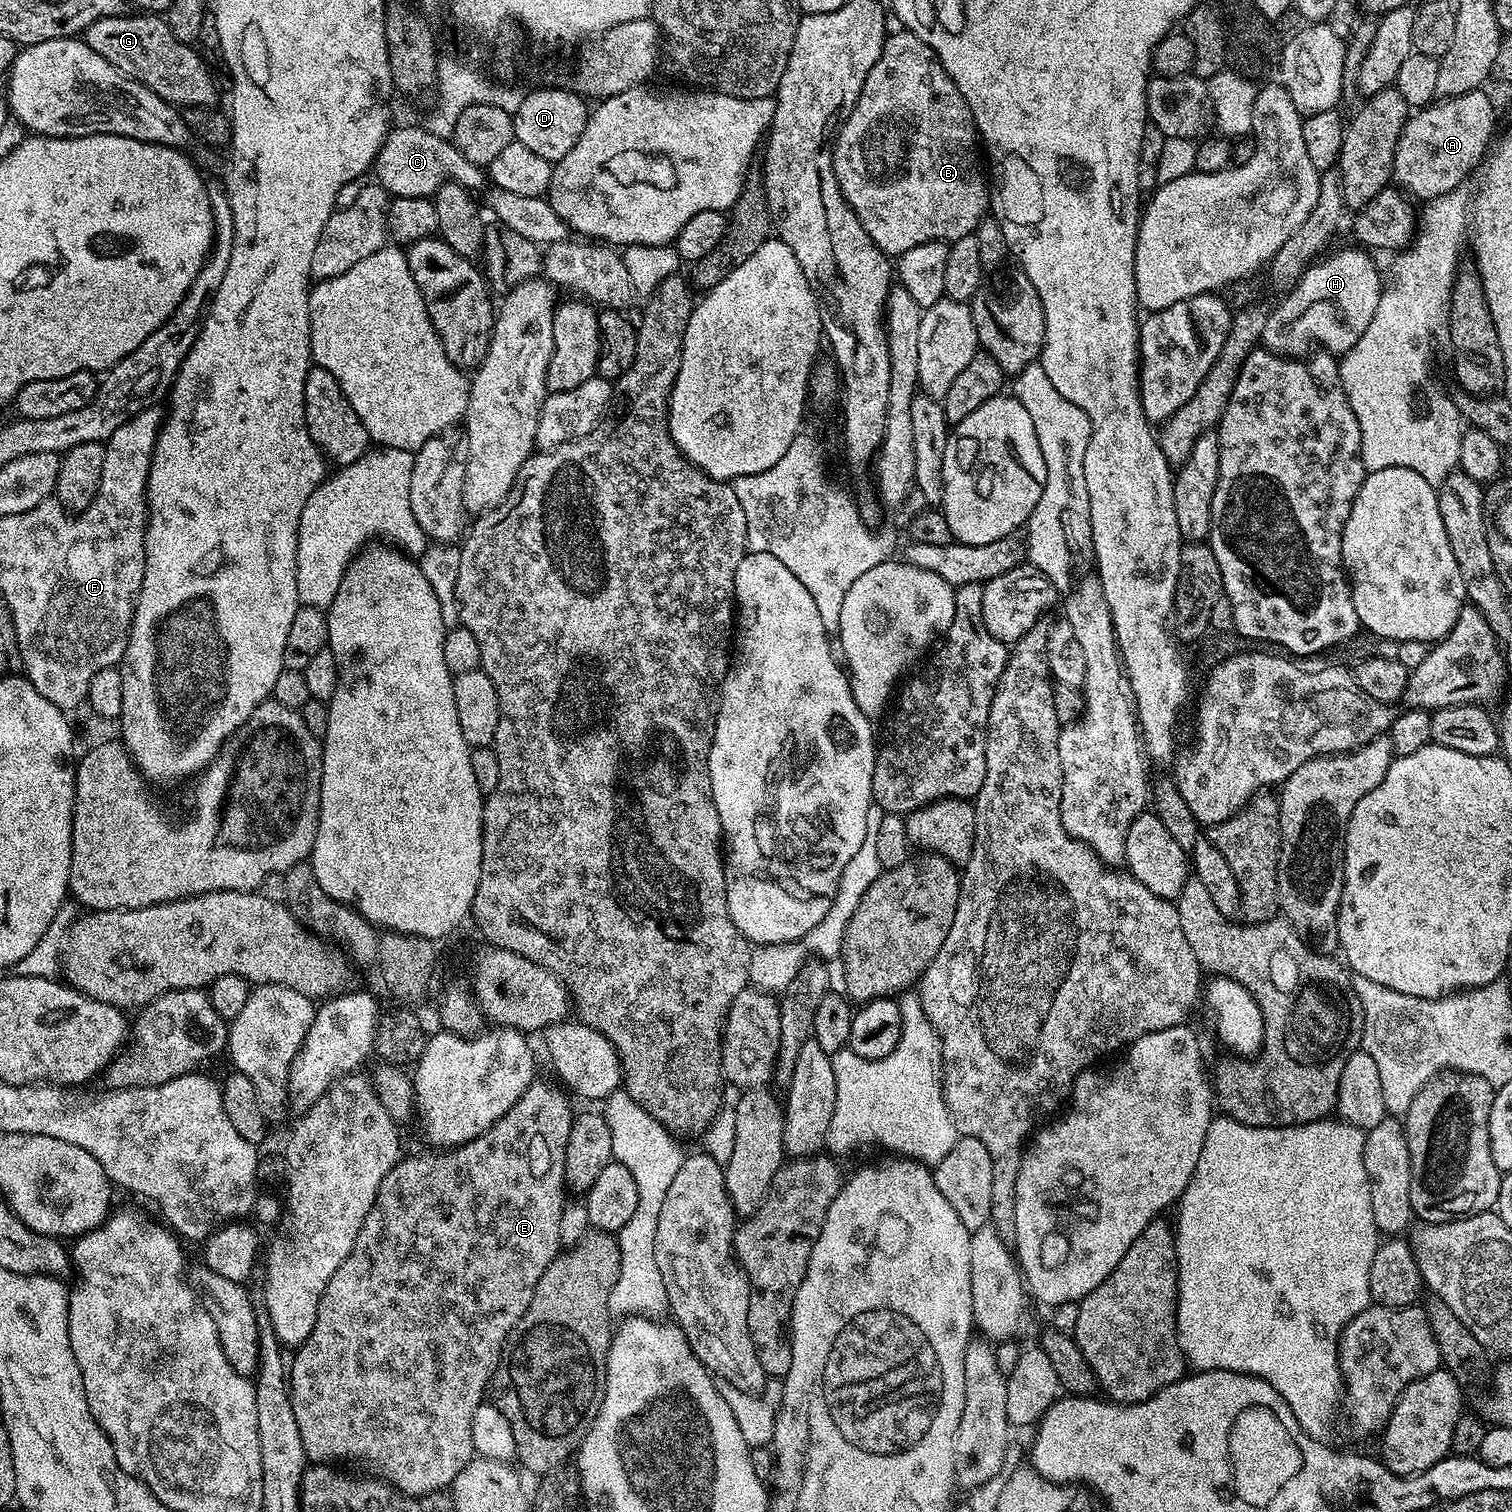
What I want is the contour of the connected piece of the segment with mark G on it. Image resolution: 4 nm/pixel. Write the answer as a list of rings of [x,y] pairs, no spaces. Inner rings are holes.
[[[129,14],[98,18],[98,22],[82,33],[82,39],[90,46],[90,50],[94,50],[94,54],[102,54],[110,66],[154,90],[154,94],[158,94],[168,104],[183,109],[217,103],[216,84],[212,81],[211,70],[199,56],[201,53],[193,45],[183,44],[175,37],[163,15]]]

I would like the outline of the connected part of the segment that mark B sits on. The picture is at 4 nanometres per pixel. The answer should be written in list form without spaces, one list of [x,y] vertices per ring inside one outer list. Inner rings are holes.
[[[905,30],[891,33],[884,41],[878,62],[874,62],[874,70],[870,70],[870,74],[866,74],[866,82],[858,94],[858,102],[854,106],[854,110],[840,125],[840,131],[836,134],[832,149],[834,174],[838,178],[838,186],[846,198],[846,202],[854,210],[858,222],[862,222],[866,234],[870,234],[873,242],[889,258],[901,256],[906,250],[914,250],[914,246],[922,246],[926,242],[935,240],[951,242],[973,235],[990,212],[990,184],[986,179],[985,169],[984,172],[980,169],[980,156],[982,160],[982,152],[978,147],[976,123],[970,114],[970,106],[966,106],[966,98],[962,98],[958,86],[954,86],[950,74],[946,74],[942,62],[934,54],[934,50],[930,50],[930,46],[926,46],[926,42],[922,42],[922,38],[918,38],[913,32]]]

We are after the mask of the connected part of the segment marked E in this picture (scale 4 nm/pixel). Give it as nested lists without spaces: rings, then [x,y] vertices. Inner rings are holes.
[[[543,1078],[537,1079],[524,1091],[522,1098],[518,1098],[518,1102],[514,1102],[514,1106],[507,1114],[507,1123],[516,1124],[516,1140],[520,1143],[520,1164],[504,1164],[502,1157],[495,1156],[492,1153],[507,1150],[508,1136],[506,1133],[500,1132],[501,1130],[491,1128],[482,1134],[478,1134],[478,1138],[474,1138],[457,1148],[427,1150],[428,1152],[420,1152],[417,1156],[405,1155],[396,1161],[396,1164],[390,1170],[390,1174],[386,1174],[386,1178],[382,1178],[382,1182],[378,1186],[378,1194],[374,1198],[374,1206],[370,1210],[370,1214],[366,1214],[366,1218],[362,1222],[362,1230],[358,1230],[358,1238],[354,1238],[354,1246],[350,1250],[350,1254],[346,1254],[346,1262],[342,1262],[342,1266],[338,1266],[338,1270],[334,1270],[334,1278],[330,1278],[330,1282],[324,1291],[324,1296],[320,1299],[314,1330],[310,1330],[310,1338],[306,1338],[306,1342],[295,1349],[296,1357],[293,1360],[291,1357],[290,1360],[290,1391],[292,1405],[294,1406],[294,1419],[298,1422],[298,1434],[302,1434],[302,1446],[306,1450],[309,1461],[327,1464],[329,1462],[340,1462],[336,1460],[361,1460],[362,1463],[369,1464],[373,1468],[371,1471],[379,1479],[392,1484],[398,1491],[405,1492],[407,1496],[425,1496],[431,1492],[444,1492],[454,1482],[454,1478],[458,1478],[458,1474],[463,1468],[474,1459],[474,1438],[472,1437],[474,1410],[478,1410],[478,1406],[485,1403],[486,1393],[489,1391],[492,1382],[492,1375],[495,1374],[496,1367],[500,1364],[500,1357],[504,1351],[505,1344],[508,1342],[508,1336],[512,1333],[512,1327],[522,1318],[522,1314],[526,1314],[526,1310],[534,1298],[534,1290],[538,1286],[538,1278],[542,1278],[542,1274],[546,1274],[546,1266],[550,1266],[550,1262],[554,1262],[554,1258],[560,1255],[562,1251],[560,1235],[558,1234],[558,1222],[562,1222],[562,1210],[566,1203],[566,1197],[564,1197],[564,1192],[566,1193],[566,1185],[564,1183],[566,1142],[570,1142],[570,1126],[574,1119],[574,1111],[572,1112],[572,1104],[568,1101],[570,1099],[569,1093],[563,1087],[553,1084],[547,1084]]]

